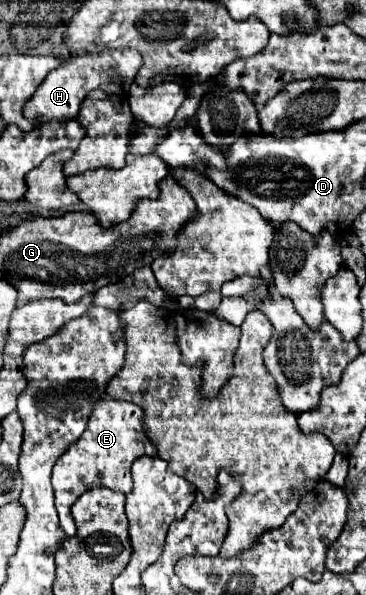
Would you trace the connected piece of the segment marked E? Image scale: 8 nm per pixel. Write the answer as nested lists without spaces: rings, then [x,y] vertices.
[[[102,398],[88,420],[88,426],[78,442],[74,442],[64,456],[54,466],[52,474],[52,486],[56,496],[56,510],[60,516],[60,526],[64,528],[66,536],[76,534],[74,518],[70,516],[70,508],[82,492],[94,488],[94,486],[106,486],[112,490],[120,490],[122,494],[132,492],[132,474],[130,466],[136,458],[144,454],[156,454],[154,444],[146,436],[144,430],[144,412],[134,402],[114,400],[114,398]]]

